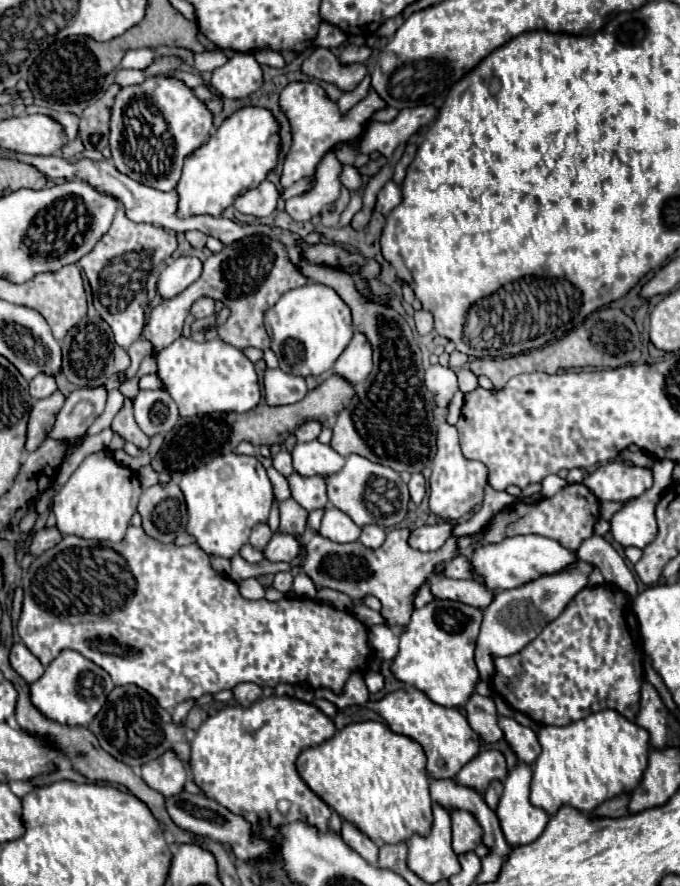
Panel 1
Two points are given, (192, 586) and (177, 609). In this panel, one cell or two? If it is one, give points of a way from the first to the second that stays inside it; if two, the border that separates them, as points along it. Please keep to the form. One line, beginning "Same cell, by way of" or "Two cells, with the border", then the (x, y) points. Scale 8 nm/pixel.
Same cell, by way of (178, 605)

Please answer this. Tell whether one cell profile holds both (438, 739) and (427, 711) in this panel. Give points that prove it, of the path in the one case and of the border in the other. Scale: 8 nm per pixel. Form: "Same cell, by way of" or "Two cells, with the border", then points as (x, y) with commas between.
Same cell, by way of (430, 725)

